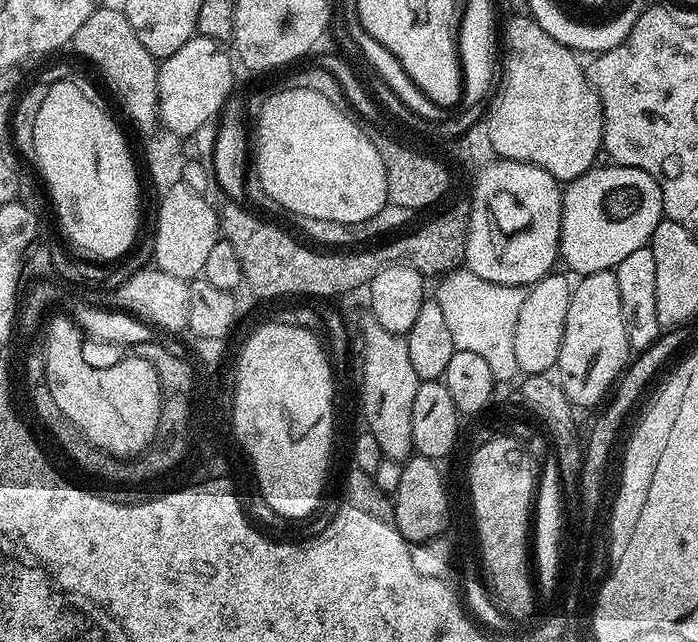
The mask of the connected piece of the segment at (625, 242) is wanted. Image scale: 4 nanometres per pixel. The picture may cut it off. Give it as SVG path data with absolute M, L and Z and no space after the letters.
M594 166L577 180L567 181L562 192L562 222L560 223L560 254L562 264L569 268L569 273L576 272L577 277L589 276L595 272L614 270L622 258L634 254L634 250L649 247L658 222L665 219L662 206L662 190L650 174L637 168Z

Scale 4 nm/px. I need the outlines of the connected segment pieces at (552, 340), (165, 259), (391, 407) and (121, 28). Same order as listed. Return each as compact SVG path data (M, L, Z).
M549 274L524 293L522 310L518 313L518 326L514 326L514 358L518 358L521 373L538 375L551 373L556 368L566 326L566 310L570 310L573 285L569 277Z
M183 182L178 183L159 197L160 209L154 219L154 257L155 267L187 282L194 281L203 273L206 257L210 254L214 242L221 235L217 209L212 209L211 199L202 193L196 193Z
M368 322L362 328L364 340L364 367L359 373L360 395L358 402L366 406L362 414L367 431L378 438L378 446L385 460L403 462L413 455L412 415L414 394L422 381L414 374L410 363L410 350L404 336L386 330L382 325Z
M119 7L97 8L94 14L90 14L90 18L86 18L86 22L82 22L82 26L78 26L78 34L74 34L70 48L100 71L101 78L108 83L109 90L116 95L116 100L124 107L125 114L145 134L151 133L157 127L160 118L158 60L150 54L150 50L146 50L146 46L142 46L142 42L138 42L134 26L130 26Z

